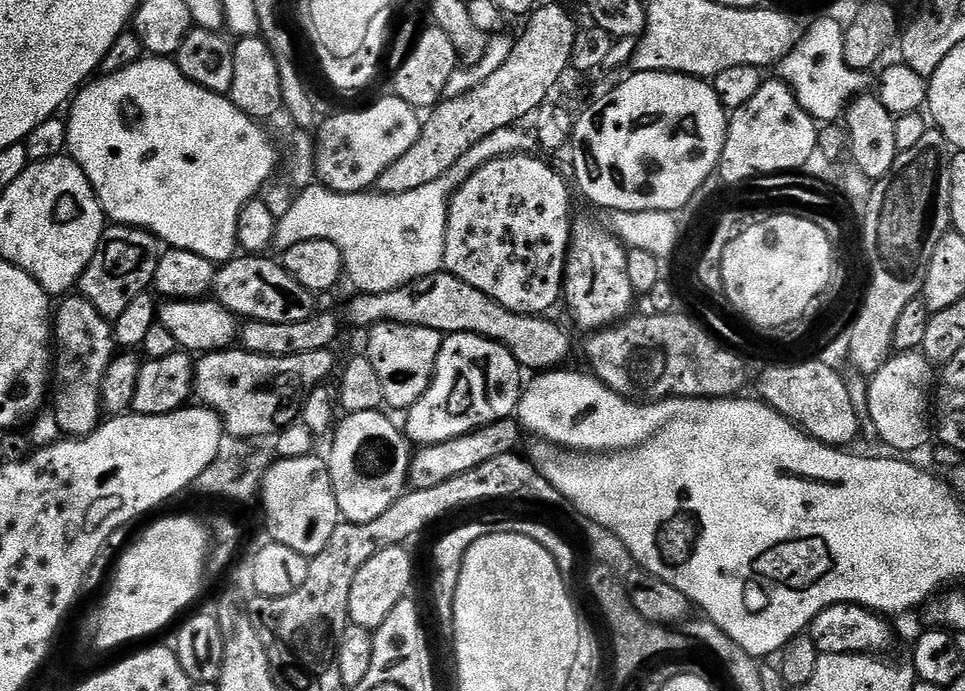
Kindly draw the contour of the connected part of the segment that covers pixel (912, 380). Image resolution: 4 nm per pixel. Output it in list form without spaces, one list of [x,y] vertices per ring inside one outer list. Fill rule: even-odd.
[[[901,352],[893,355],[869,379],[869,416],[870,424],[876,427],[876,432],[892,448],[901,448],[904,452],[916,452],[931,437],[934,432],[930,423],[930,409],[934,404],[934,368],[925,358],[924,353]]]

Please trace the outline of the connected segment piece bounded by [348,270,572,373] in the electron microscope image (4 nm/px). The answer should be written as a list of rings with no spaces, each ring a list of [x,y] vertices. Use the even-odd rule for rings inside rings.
[[[441,270],[428,277],[412,281],[385,293],[363,293],[353,295],[348,304],[348,320],[356,328],[367,330],[376,324],[405,324],[422,326],[441,334],[469,332],[487,340],[496,340],[514,354],[521,369],[536,368],[537,373],[556,370],[568,356],[572,340],[555,324],[544,316],[523,316],[511,312],[494,302],[482,290],[474,290],[457,276]]]

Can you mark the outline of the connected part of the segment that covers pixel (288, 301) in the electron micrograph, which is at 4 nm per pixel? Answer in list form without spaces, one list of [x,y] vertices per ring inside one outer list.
[[[240,254],[227,262],[221,263],[216,273],[214,299],[226,310],[230,310],[233,316],[243,318],[245,321],[306,322],[317,311],[317,297],[310,290],[306,290],[306,286],[299,284],[287,272],[283,263],[276,261],[275,264],[274,261],[268,259]]]

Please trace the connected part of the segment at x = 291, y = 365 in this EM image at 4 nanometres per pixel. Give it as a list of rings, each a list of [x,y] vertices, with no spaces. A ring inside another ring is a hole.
[[[323,348],[310,354],[294,354],[290,358],[270,358],[243,350],[210,352],[195,361],[194,396],[195,399],[200,399],[197,401],[203,407],[219,414],[229,437],[237,436],[240,440],[252,440],[255,436],[271,437],[277,430],[293,423],[301,415],[305,396],[312,389],[321,387],[332,371],[337,371],[334,353],[335,351]]]

